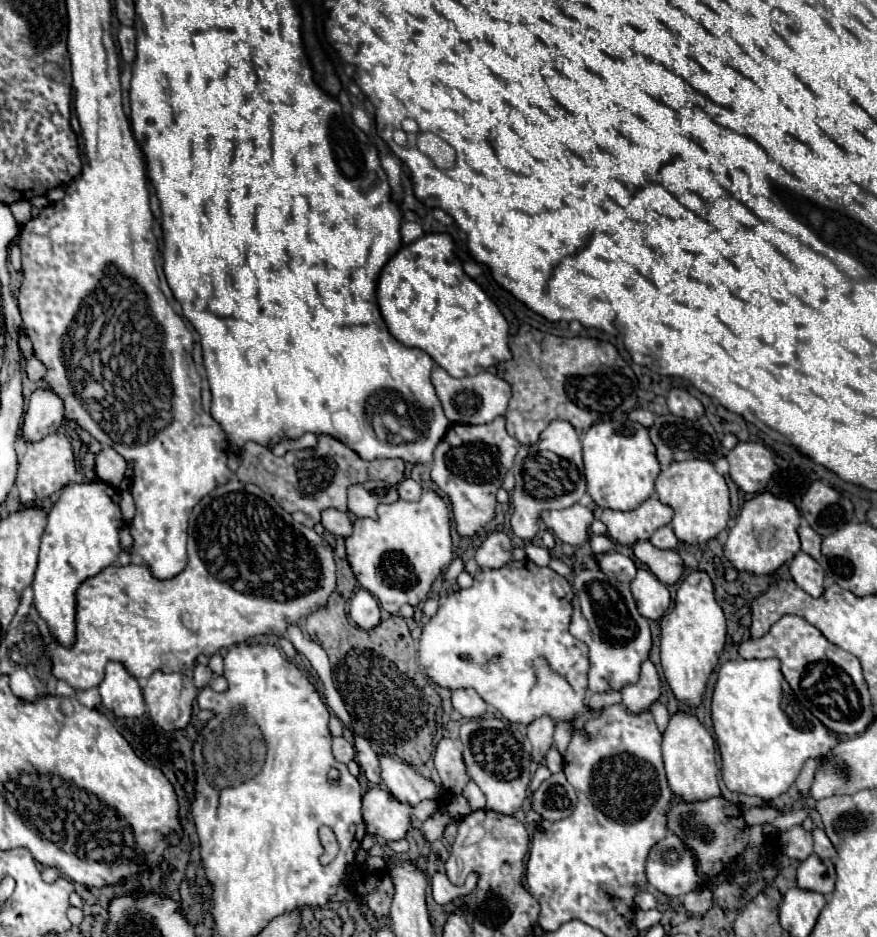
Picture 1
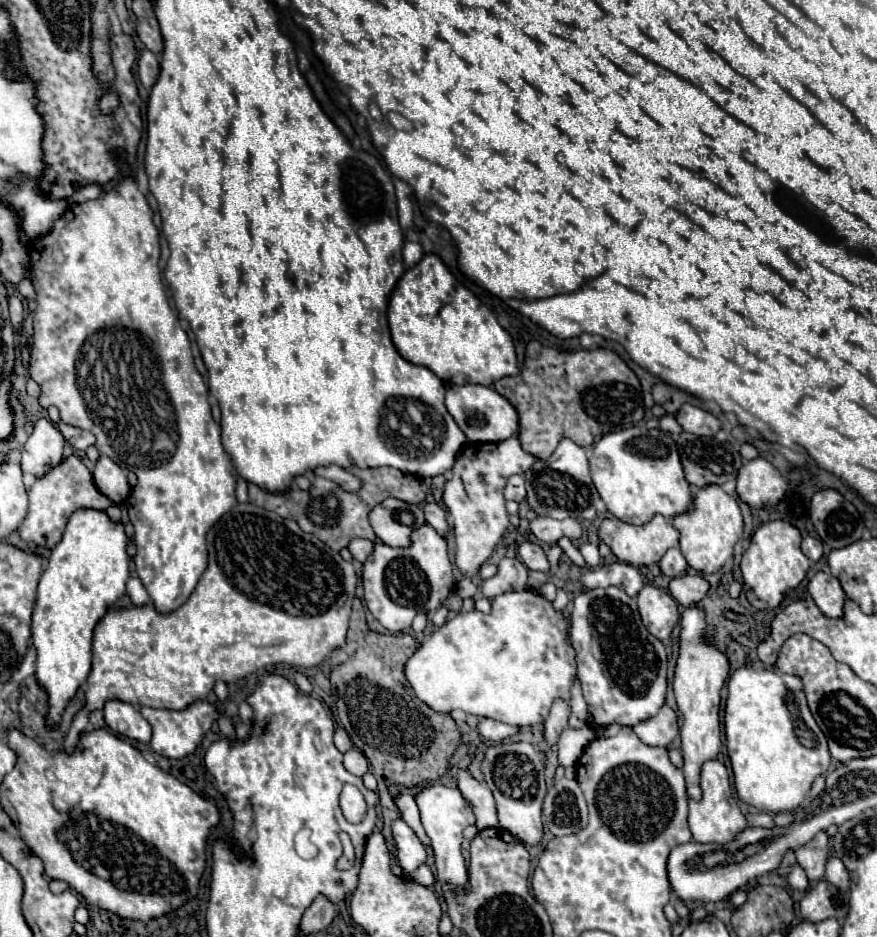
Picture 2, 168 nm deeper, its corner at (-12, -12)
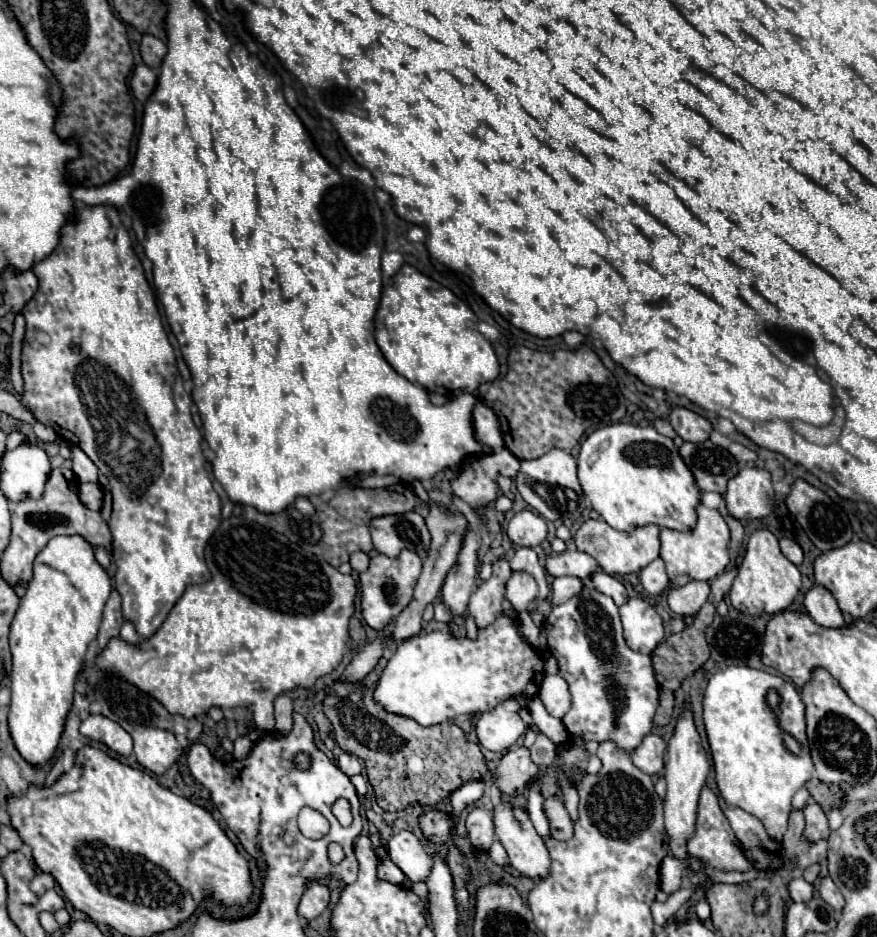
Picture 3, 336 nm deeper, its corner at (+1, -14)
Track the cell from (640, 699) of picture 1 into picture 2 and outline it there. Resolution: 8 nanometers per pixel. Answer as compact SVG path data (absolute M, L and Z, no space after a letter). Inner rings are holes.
M665 703L657 715L649 717L649 721L641 721L641 725L633 725L633 731L637 737L647 743L647 745L659 745L659 747L669 747L673 739L679 733L677 725L677 715L675 711Z

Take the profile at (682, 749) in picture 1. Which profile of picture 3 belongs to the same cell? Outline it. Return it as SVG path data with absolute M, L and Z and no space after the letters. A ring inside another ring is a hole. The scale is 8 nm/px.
M704 787L698 801L698 821L696 821L696 835L688 841L688 853L692 857L698 857L706 865L720 869L720 871L748 871L752 865L744 857L742 847L738 845L738 839L734 831L728 827L728 819L724 819L724 813L718 805L718 797L710 787Z

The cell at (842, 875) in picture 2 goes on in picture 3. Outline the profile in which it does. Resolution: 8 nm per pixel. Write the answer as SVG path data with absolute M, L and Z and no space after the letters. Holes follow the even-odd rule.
M824 877L824 879L822 879L822 883L820 883L820 897L822 897L828 905L832 905L834 911L838 911L838 913L844 909L844 897L840 895L838 887L834 885L834 881L832 881L830 877Z

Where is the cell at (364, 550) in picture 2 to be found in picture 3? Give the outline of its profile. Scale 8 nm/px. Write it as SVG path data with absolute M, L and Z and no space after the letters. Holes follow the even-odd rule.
M362 551L352 553L352 557L350 557L350 565L352 565L352 569L356 569L358 573L366 571L366 569L368 569L368 563L370 563L370 557L368 557L366 553L362 553Z

